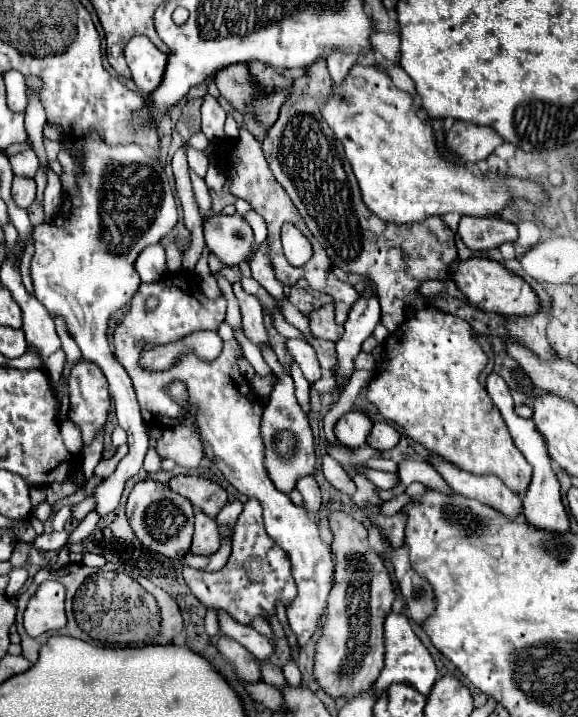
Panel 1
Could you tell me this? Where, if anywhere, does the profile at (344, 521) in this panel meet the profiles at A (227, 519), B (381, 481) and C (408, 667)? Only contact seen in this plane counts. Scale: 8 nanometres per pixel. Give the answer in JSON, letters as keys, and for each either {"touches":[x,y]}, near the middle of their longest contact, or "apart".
{"A":"apart","B":"apart","C":{"touches":[383,652]}}

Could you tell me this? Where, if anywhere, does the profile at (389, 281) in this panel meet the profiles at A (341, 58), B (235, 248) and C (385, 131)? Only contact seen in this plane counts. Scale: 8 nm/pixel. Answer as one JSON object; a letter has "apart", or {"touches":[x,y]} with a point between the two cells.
{"A":{"touches":[328,70]},"B":"apart","C":{"touches":[355,175]}}

